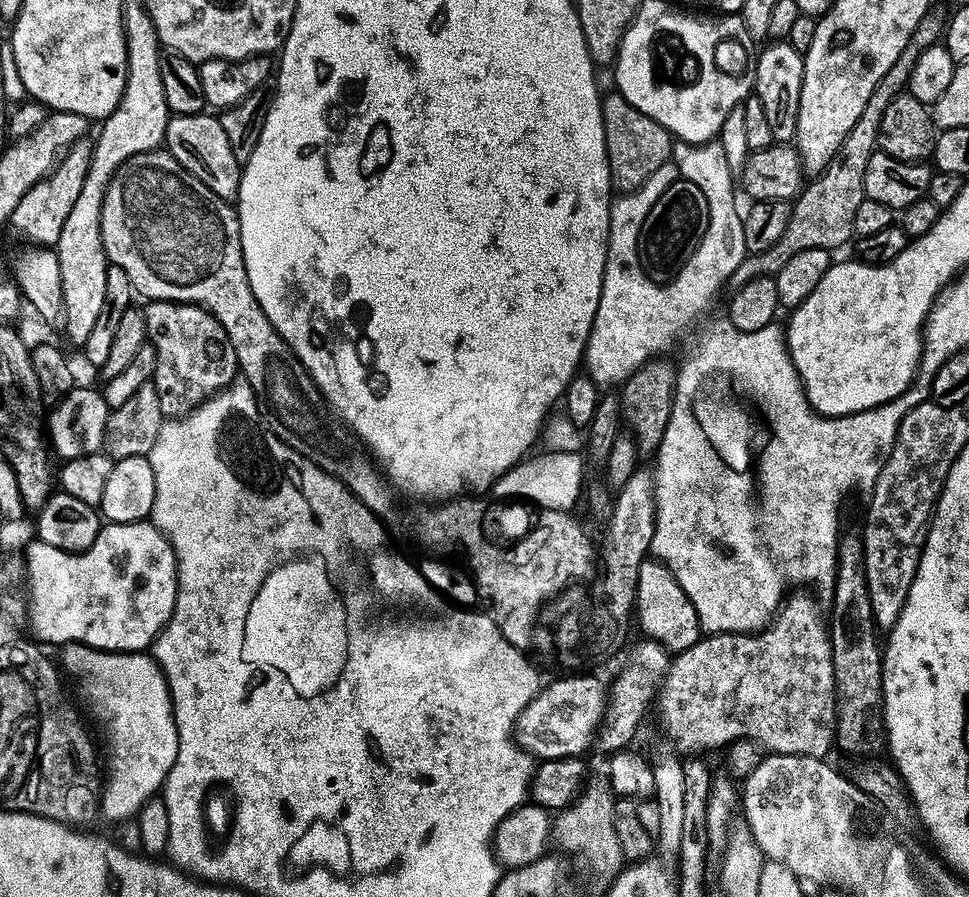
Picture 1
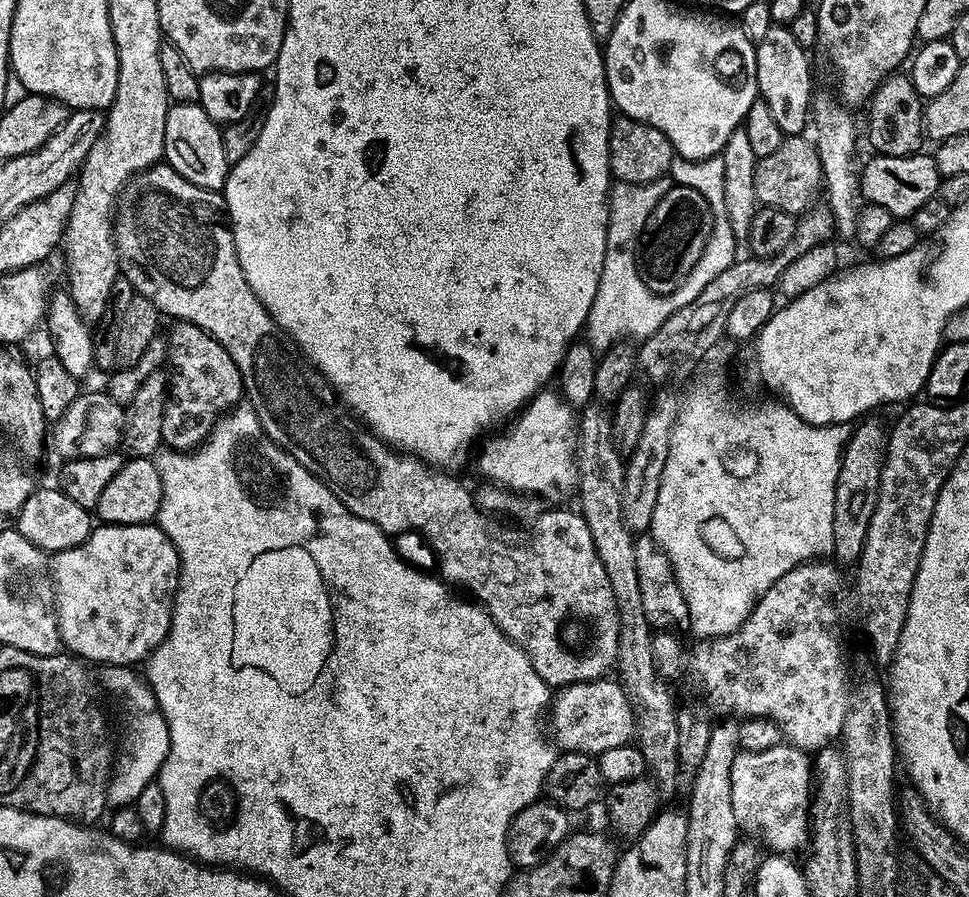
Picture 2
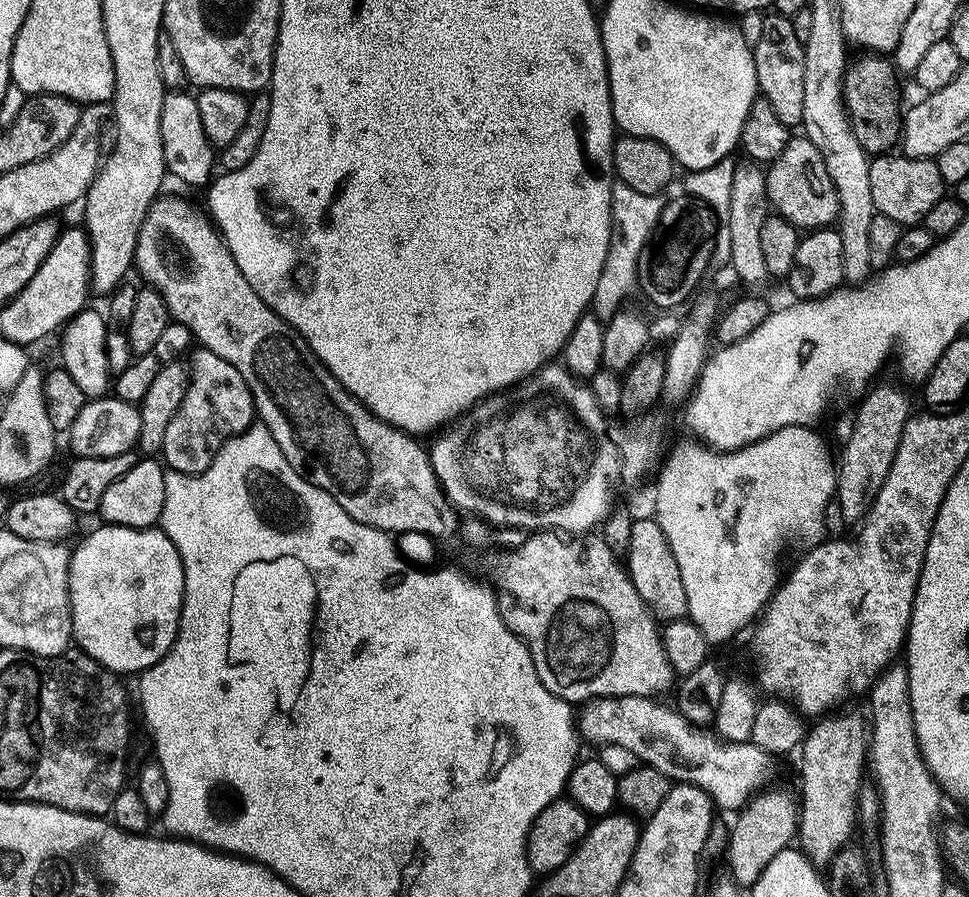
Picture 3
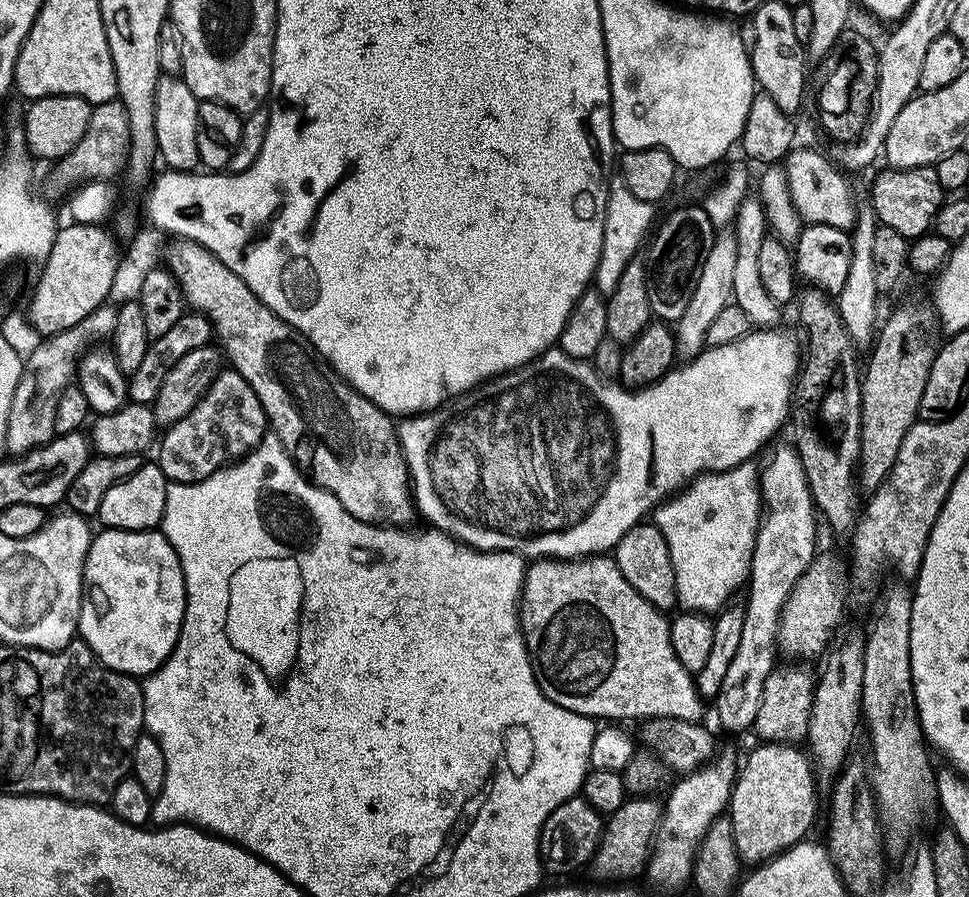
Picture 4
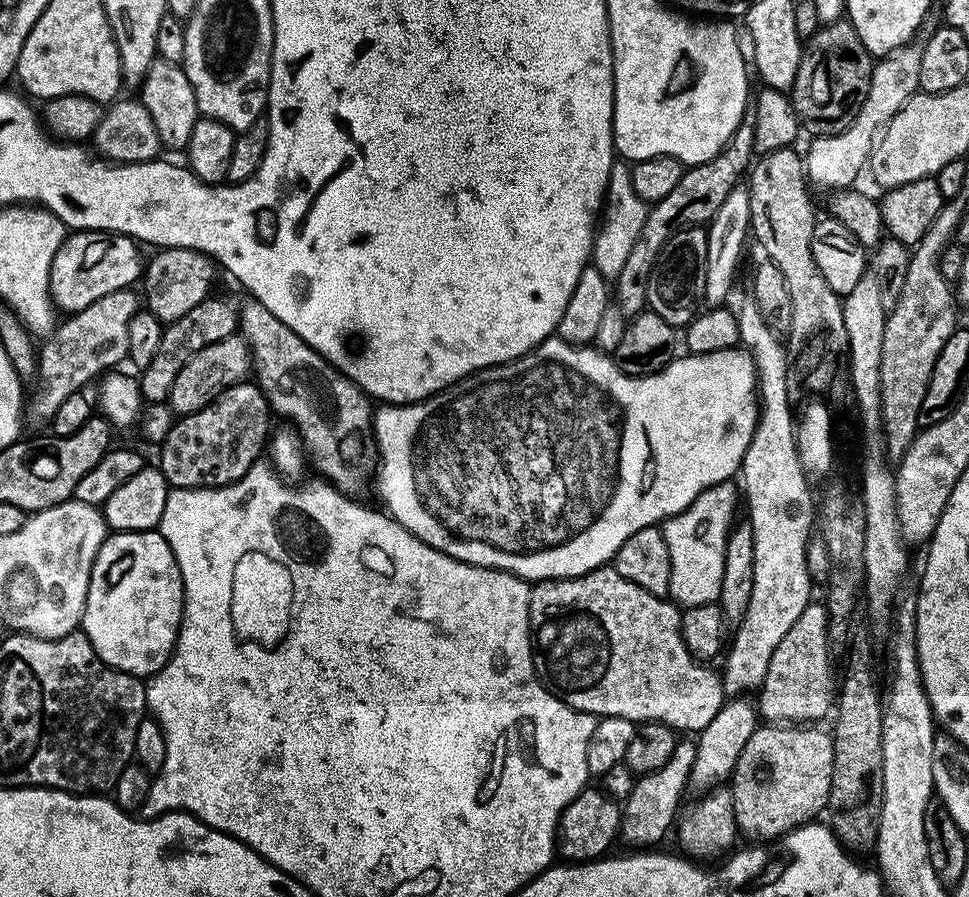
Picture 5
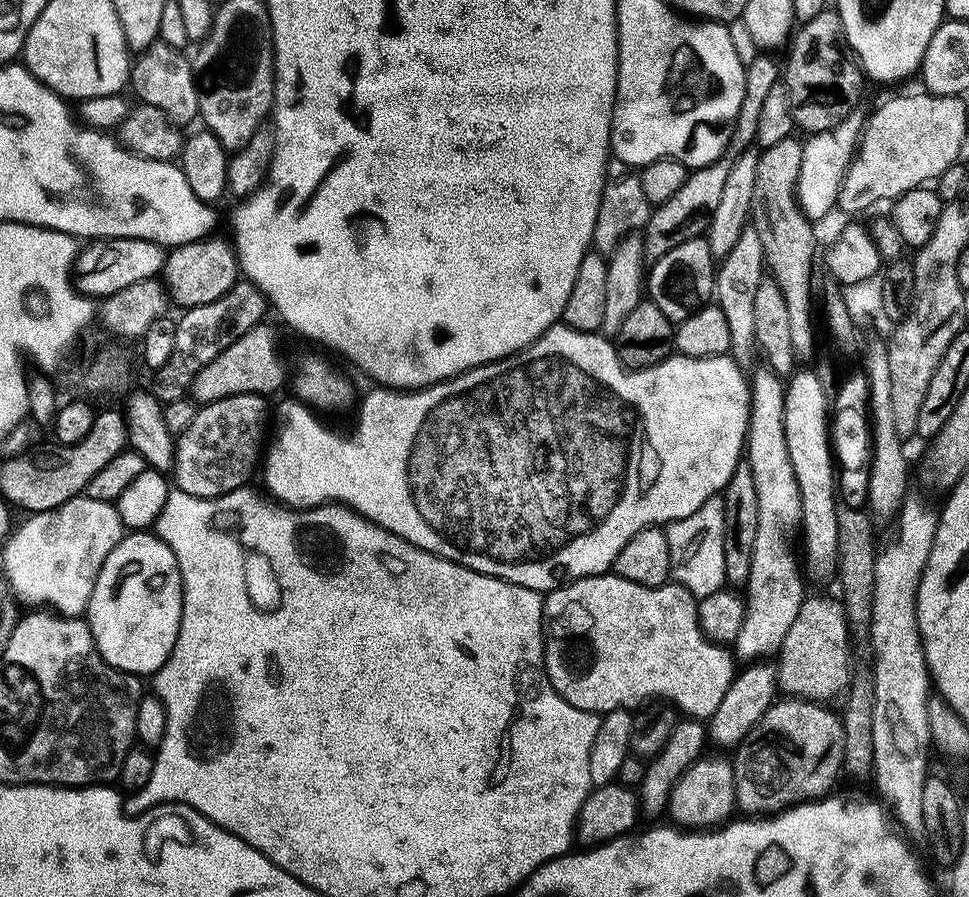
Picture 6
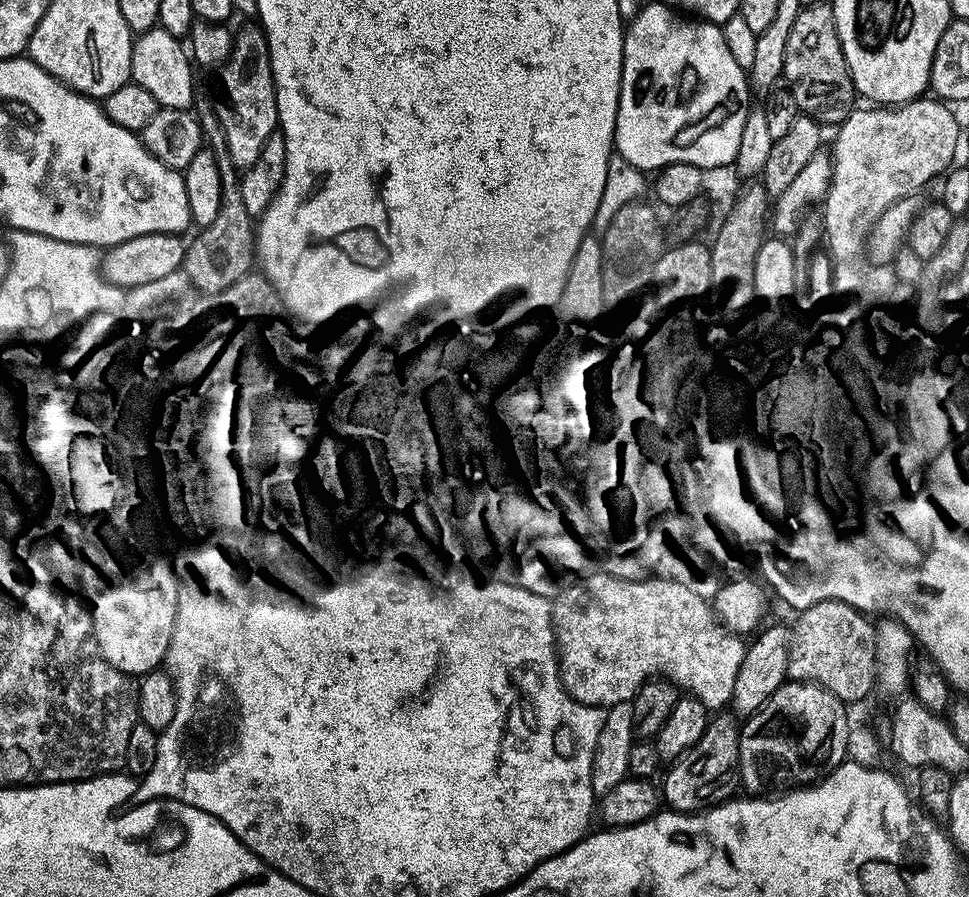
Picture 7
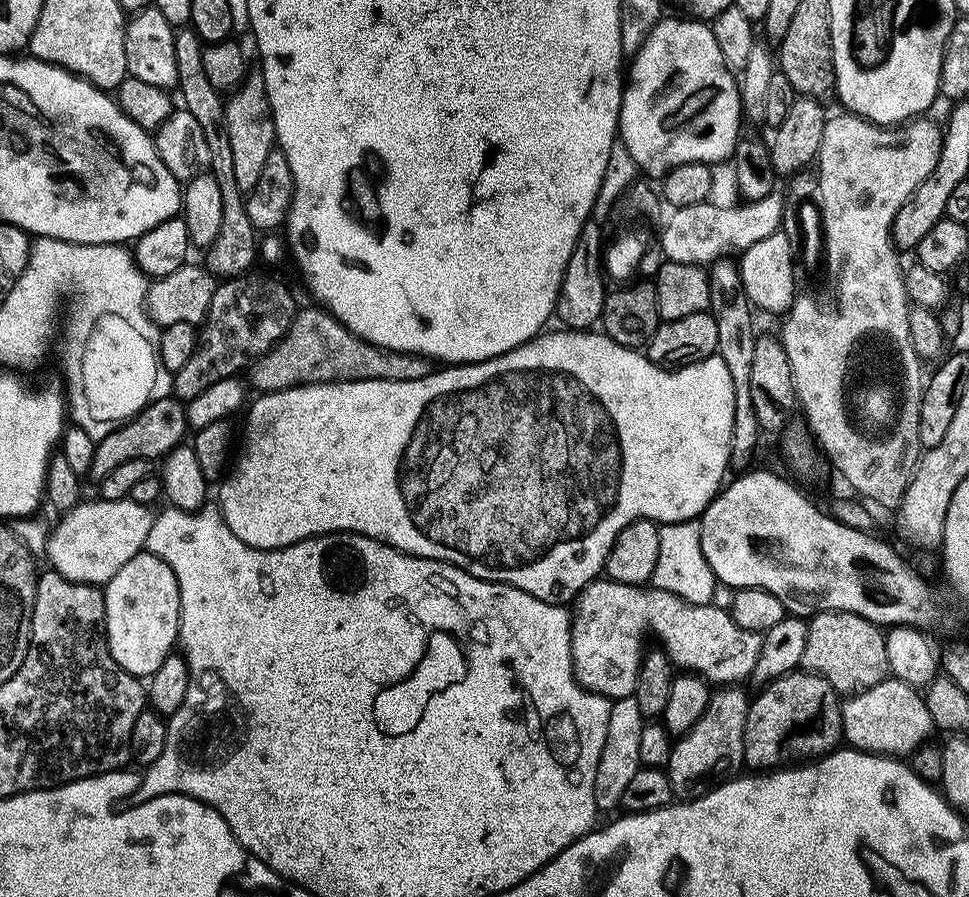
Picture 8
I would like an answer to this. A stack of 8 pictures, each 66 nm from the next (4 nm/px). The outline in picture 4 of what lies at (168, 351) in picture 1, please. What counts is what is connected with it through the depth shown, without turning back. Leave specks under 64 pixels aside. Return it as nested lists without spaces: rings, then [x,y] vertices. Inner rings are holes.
[[[224,370],[212,381],[210,390],[194,410],[163,433],[164,441],[162,436],[158,444],[158,465],[172,484],[201,484],[233,462],[255,452],[269,432],[268,415],[250,382],[235,370]]]

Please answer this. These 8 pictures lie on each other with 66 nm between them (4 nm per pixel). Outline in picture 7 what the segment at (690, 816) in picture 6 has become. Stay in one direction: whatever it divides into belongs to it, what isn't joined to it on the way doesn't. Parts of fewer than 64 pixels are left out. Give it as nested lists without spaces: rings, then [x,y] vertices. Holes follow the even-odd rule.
[[[735,715],[717,716],[720,716],[717,720],[712,718],[707,721],[707,728],[700,740],[670,764],[668,773],[663,773],[665,776],[664,784],[662,783],[662,800],[673,812],[702,812],[706,808],[704,800],[709,800],[707,803],[715,806],[733,799],[741,791],[739,767],[742,728]]]

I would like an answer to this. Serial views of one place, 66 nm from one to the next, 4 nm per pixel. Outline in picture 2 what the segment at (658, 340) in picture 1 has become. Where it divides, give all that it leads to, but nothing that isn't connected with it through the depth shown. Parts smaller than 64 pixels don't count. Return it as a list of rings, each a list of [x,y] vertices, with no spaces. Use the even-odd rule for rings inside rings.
[[[613,183],[612,201],[608,205],[610,206],[610,226],[608,227],[606,266],[602,270],[602,282],[598,286],[598,298],[594,298],[594,310],[590,310],[590,318],[586,329],[587,339],[597,353],[600,354],[608,353],[618,344],[643,342],[650,339],[675,312],[690,306],[696,301],[702,294],[702,290],[706,290],[706,286],[710,286],[710,282],[714,282],[714,278],[718,278],[718,274],[730,270],[730,266],[734,266],[738,259],[738,253],[736,253],[738,241],[730,218],[728,215],[716,217],[716,225],[714,226],[714,234],[710,238],[710,246],[706,246],[706,254],[702,254],[702,262],[698,262],[694,274],[690,274],[688,281],[674,295],[659,296],[654,294],[650,290],[650,286],[646,286],[638,263],[638,224],[636,228],[636,219],[640,216],[640,200],[636,197],[635,190],[628,184]]]

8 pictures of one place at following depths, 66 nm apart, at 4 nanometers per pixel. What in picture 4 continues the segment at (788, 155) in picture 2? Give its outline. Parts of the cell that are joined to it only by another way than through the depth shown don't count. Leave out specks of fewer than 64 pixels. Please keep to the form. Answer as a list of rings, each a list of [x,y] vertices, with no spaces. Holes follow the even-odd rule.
[[[795,149],[784,163],[788,189],[794,206],[805,225],[830,225],[851,233],[857,222],[858,208],[845,178],[818,152]]]

